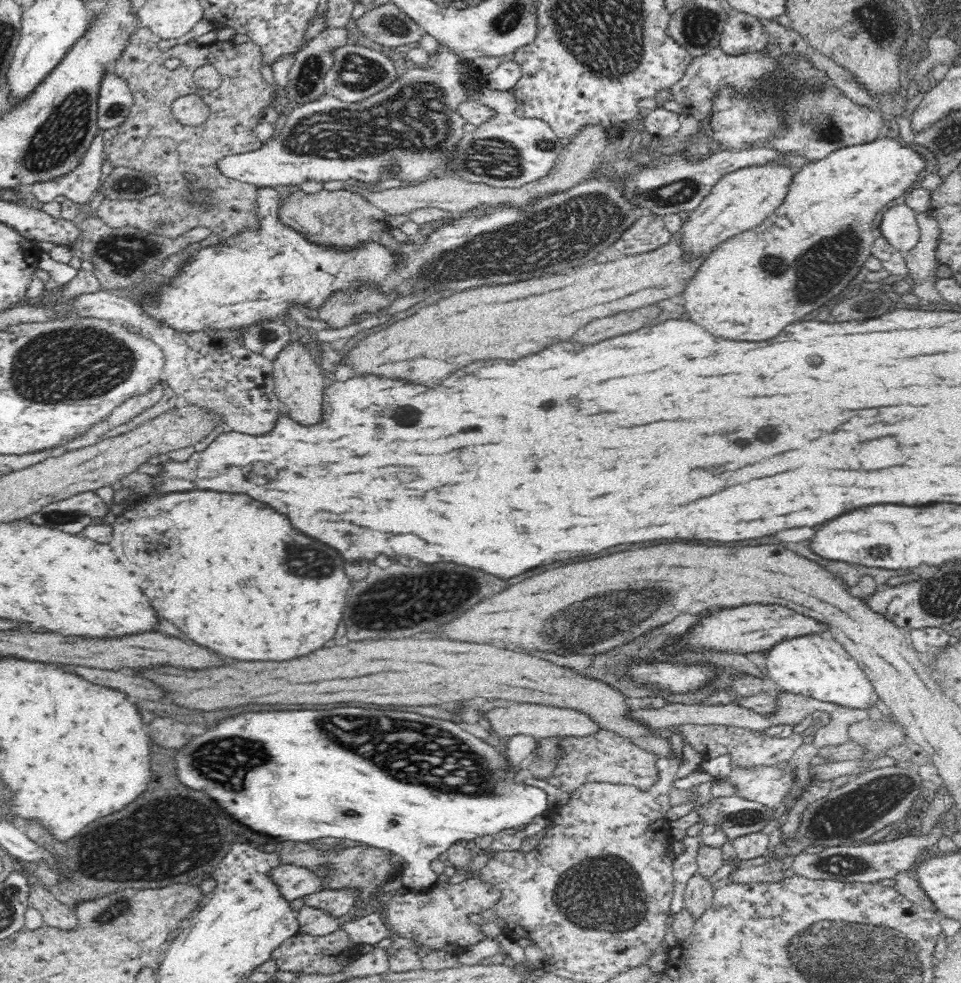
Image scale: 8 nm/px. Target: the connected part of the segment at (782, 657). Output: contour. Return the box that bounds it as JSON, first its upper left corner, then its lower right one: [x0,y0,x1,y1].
[763,633,878,708]

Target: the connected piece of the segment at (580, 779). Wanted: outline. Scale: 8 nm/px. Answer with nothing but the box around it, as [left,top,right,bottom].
[547,729,659,793]

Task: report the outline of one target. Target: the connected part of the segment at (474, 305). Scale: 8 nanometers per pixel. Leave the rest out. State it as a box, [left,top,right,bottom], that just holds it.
[338,237,704,388]

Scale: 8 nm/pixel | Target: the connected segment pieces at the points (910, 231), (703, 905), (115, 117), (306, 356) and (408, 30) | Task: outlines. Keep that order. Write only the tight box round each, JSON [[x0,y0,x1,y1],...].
[[879,203,921,251],[682,872,716,919],[97,70,133,131],[273,341,326,426],[354,2,424,47]]

